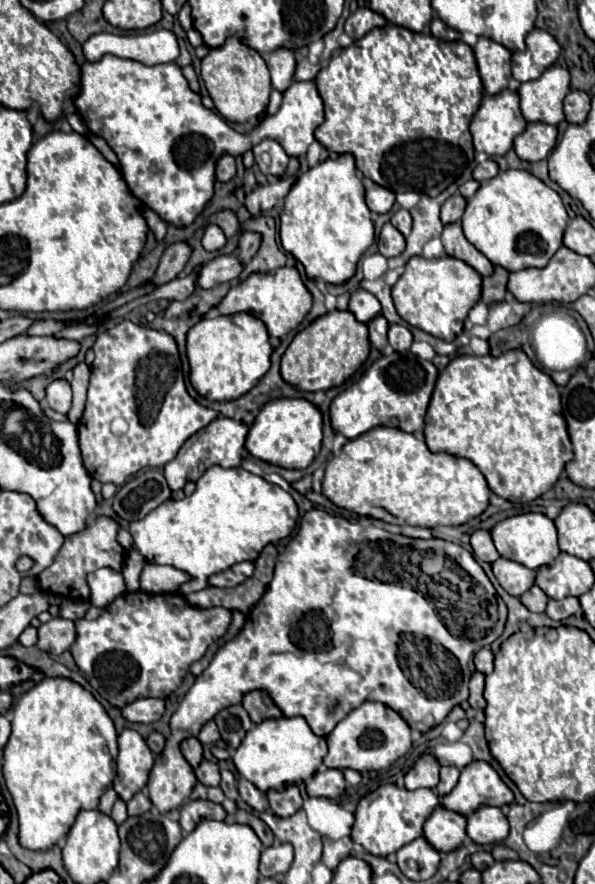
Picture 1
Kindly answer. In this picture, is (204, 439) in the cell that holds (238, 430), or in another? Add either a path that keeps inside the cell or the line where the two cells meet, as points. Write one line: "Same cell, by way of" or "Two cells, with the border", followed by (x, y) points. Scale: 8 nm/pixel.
Same cell, by way of (221, 437)

